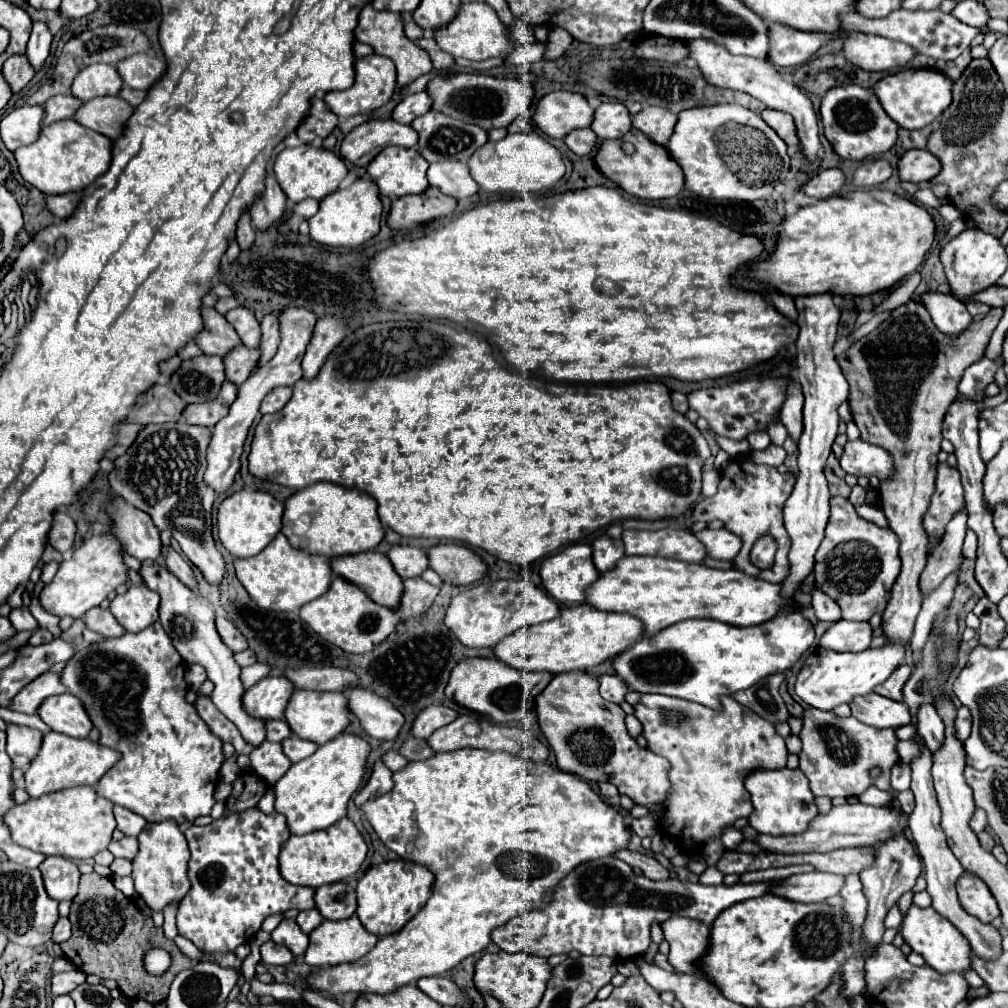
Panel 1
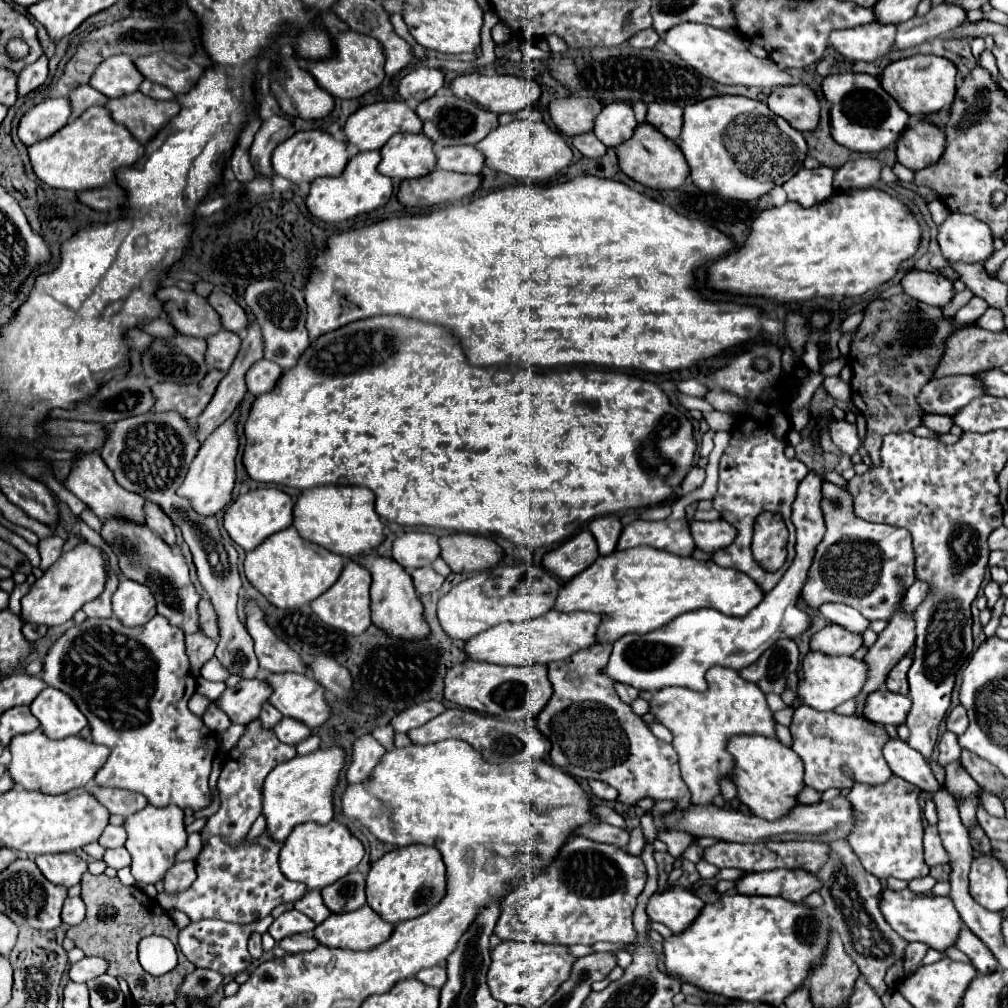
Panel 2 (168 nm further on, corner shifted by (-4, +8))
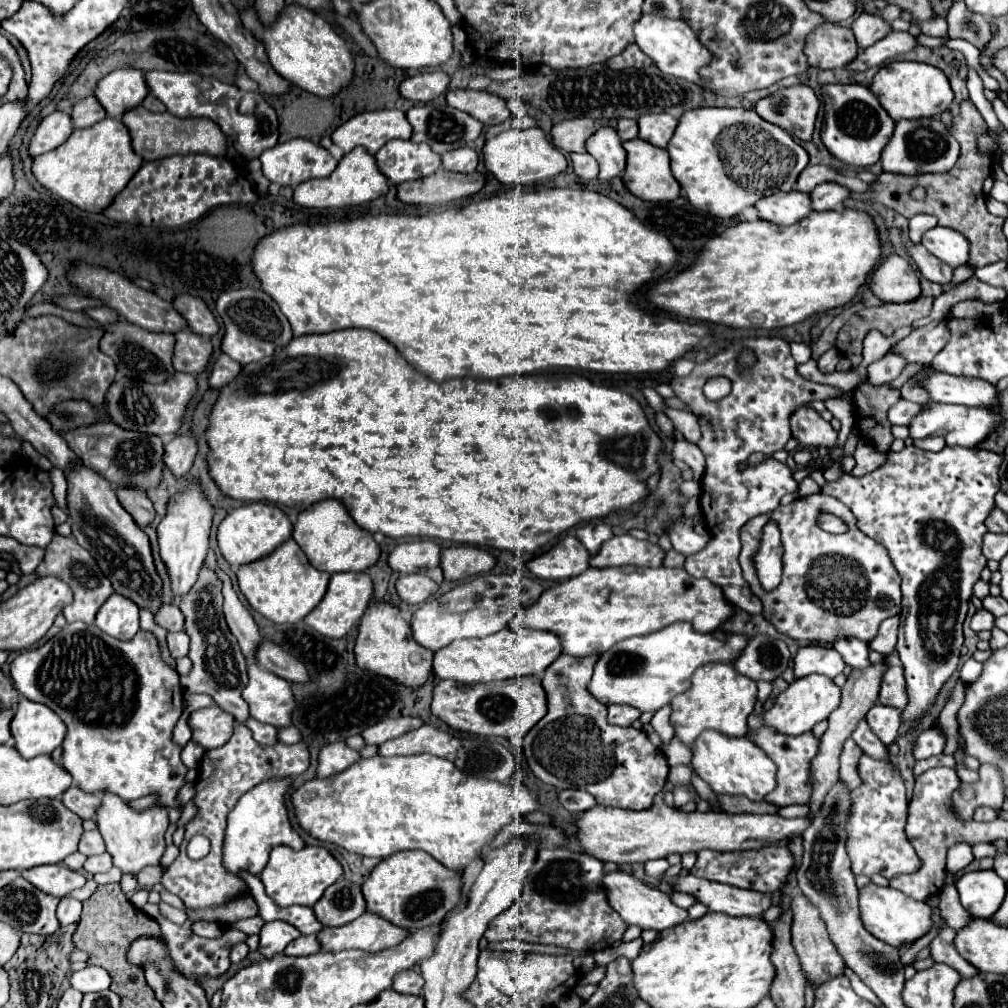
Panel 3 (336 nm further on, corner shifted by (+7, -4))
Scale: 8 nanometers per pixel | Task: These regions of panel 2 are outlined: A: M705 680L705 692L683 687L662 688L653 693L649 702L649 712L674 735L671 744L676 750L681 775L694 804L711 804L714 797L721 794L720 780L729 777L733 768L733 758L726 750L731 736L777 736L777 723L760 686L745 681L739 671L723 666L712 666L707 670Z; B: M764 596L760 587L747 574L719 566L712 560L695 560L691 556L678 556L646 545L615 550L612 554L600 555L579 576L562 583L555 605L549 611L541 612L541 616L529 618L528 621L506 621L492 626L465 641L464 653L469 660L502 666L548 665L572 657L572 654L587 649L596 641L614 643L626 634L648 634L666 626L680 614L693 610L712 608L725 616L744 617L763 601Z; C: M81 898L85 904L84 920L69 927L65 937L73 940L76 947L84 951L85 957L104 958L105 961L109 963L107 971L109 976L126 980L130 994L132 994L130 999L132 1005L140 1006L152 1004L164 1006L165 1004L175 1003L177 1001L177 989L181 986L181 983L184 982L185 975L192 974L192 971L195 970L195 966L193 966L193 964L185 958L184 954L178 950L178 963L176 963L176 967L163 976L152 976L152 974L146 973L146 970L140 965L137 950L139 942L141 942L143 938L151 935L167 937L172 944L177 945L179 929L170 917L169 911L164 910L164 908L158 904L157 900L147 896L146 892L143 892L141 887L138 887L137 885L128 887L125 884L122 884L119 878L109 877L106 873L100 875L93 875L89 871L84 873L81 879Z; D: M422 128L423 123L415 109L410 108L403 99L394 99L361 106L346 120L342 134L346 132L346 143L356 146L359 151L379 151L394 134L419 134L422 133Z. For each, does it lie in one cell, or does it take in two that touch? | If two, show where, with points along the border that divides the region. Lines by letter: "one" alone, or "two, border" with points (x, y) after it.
A: one
B: two, border (551, 609), (562, 612), (583, 610), (596, 613), (600, 618), (595, 630), (597, 640)
C: one
D: one

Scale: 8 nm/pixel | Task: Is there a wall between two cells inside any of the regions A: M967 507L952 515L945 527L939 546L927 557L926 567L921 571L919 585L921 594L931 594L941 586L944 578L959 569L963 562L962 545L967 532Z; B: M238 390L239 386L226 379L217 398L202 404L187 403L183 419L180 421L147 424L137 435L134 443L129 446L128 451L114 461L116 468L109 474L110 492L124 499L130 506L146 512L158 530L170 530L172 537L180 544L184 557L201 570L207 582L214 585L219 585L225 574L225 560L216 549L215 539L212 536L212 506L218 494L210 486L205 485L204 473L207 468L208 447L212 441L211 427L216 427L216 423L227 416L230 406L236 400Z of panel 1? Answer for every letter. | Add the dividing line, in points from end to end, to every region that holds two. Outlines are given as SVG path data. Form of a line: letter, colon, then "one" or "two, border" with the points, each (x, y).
A: one
B: two, border (183, 419), (189, 423), (210, 427)

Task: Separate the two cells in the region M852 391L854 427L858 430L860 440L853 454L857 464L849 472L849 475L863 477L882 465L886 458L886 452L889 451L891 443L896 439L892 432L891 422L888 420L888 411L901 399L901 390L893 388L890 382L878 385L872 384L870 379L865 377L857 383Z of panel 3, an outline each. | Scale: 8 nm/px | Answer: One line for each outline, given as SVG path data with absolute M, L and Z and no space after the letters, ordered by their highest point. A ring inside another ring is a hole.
M865 377L853 388L853 418L854 427L858 430L860 439L867 440L877 452L886 453L891 443L896 439L892 432L892 425L888 420L888 411L901 399L901 390L893 388L890 382L883 384L872 384L868 377Z
M860 439L853 458L855 458L857 464L849 472L849 475L863 477L865 474L873 472L878 466L882 465L882 462L885 461L886 453L877 452L867 440Z

